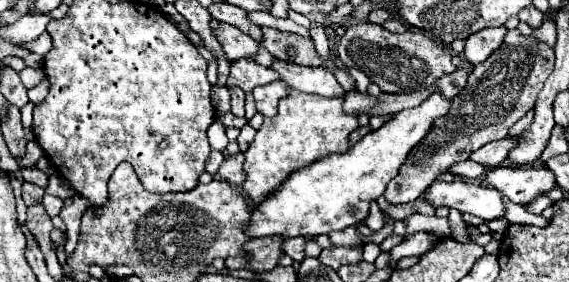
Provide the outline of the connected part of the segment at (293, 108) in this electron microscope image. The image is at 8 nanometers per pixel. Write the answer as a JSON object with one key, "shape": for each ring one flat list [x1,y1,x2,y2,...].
{"shape":[[289,88,289,96,279,100,279,114,265,118,255,134,249,150,245,152,247,180,243,190,257,206,269,192,275,190,285,178,315,160,329,156,331,152,345,152,349,148,349,134,359,126,357,114,343,112,343,98,325,98,317,94,305,94]]}

